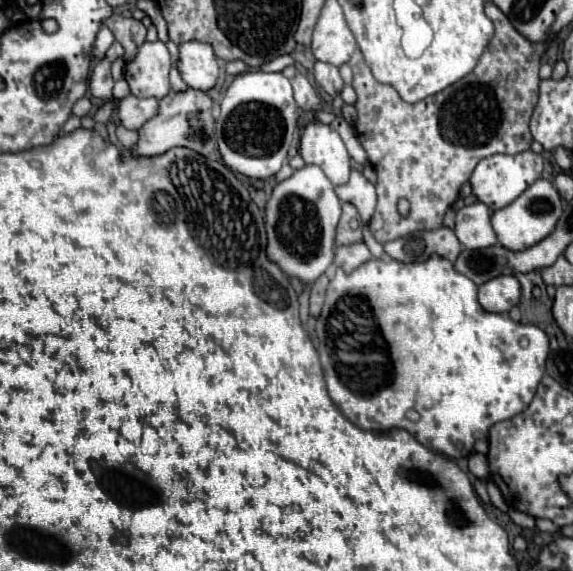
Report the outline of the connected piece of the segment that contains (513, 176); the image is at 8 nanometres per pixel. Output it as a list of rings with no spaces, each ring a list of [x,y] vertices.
[[[522,151],[518,155],[492,155],[492,157],[486,157],[476,165],[476,169],[470,177],[472,193],[478,197],[478,201],[486,203],[492,211],[502,209],[502,207],[510,205],[536,179],[540,179],[542,169],[544,169],[544,159],[542,159],[540,153],[534,153],[534,151]]]

